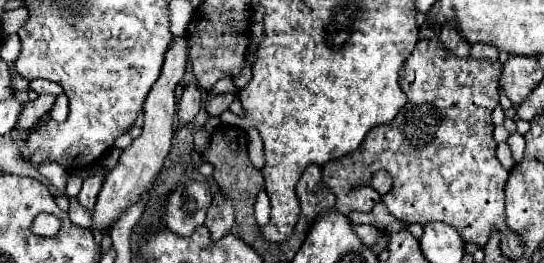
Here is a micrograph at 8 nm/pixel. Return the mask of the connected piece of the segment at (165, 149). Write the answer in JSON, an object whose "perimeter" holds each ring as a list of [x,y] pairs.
{"perimeter":[[[187,34],[181,38],[173,38],[169,50],[165,52],[165,62],[161,68],[161,74],[157,78],[157,82],[151,86],[147,100],[145,100],[145,126],[143,126],[143,134],[139,138],[133,140],[133,144],[121,152],[121,158],[117,162],[117,166],[107,172],[105,180],[103,180],[103,188],[97,196],[97,204],[93,210],[93,226],[91,230],[99,230],[101,234],[107,234],[109,228],[113,224],[117,224],[117,220],[135,204],[139,202],[145,194],[147,194],[147,186],[151,188],[153,182],[157,180],[165,156],[171,150],[171,140],[173,140],[173,114],[175,114],[175,86],[181,82],[183,74],[185,74],[185,66],[187,66],[187,56],[189,56],[189,38]]]}

